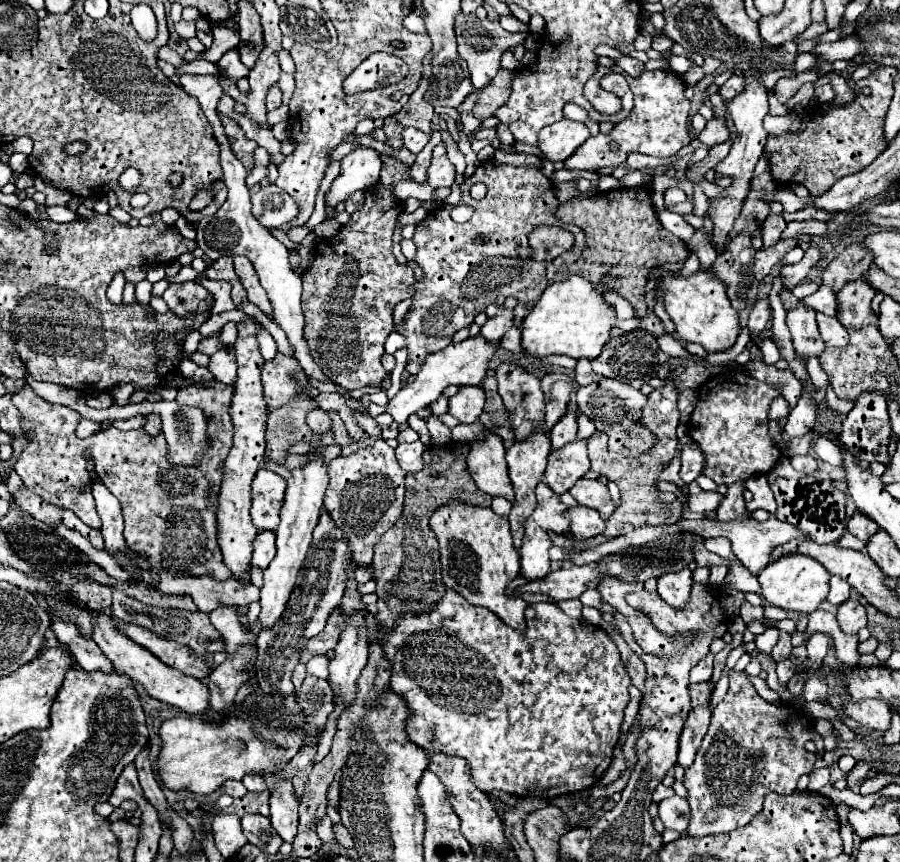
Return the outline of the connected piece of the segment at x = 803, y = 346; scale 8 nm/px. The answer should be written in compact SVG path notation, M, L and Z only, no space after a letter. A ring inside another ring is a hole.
M798 301L798 305L786 313L786 325L792 333L792 343L798 355L818 357L824 351L824 343L814 317L816 311L812 307L806 307L802 301Z

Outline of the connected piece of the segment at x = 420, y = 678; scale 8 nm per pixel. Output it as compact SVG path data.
M446 589L442 601L434 607L434 611L422 613L422 615L400 617L394 631L388 631L384 635L382 647L386 647L386 657L392 661L390 687L394 691L398 691L398 695L402 695L412 709L412 717L408 721L410 739L426 751L442 751L444 755L458 755L458 757L466 759L466 763L470 767L470 777L480 791L490 793L494 789L500 789L500 791L506 791L506 793L512 793L518 797L552 799L558 795L576 793L576 791L584 791L584 789L592 787L594 783L600 781L600 777L608 769L608 765L612 761L612 751L620 737L624 709L630 701L630 695L628 695L630 675L626 673L626 669L620 661L618 647L600 627L594 627L592 623L586 623L584 619L574 623L574 619L570 619L556 603L528 605L526 631L520 633L520 631L508 627L506 623L502 623L488 609L474 607L474 605L466 603L466 599L460 597L456 591Z

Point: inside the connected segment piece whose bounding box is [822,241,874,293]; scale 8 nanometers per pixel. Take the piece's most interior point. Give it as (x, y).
(852, 262)

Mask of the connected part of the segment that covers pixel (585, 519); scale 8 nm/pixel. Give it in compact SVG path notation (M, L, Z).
M570 507L566 517L572 521L572 539L566 541L566 543L574 543L576 539L590 539L590 537L596 537L596 535L602 535L604 529L606 529L606 521L598 515L598 511L590 509L590 507Z

